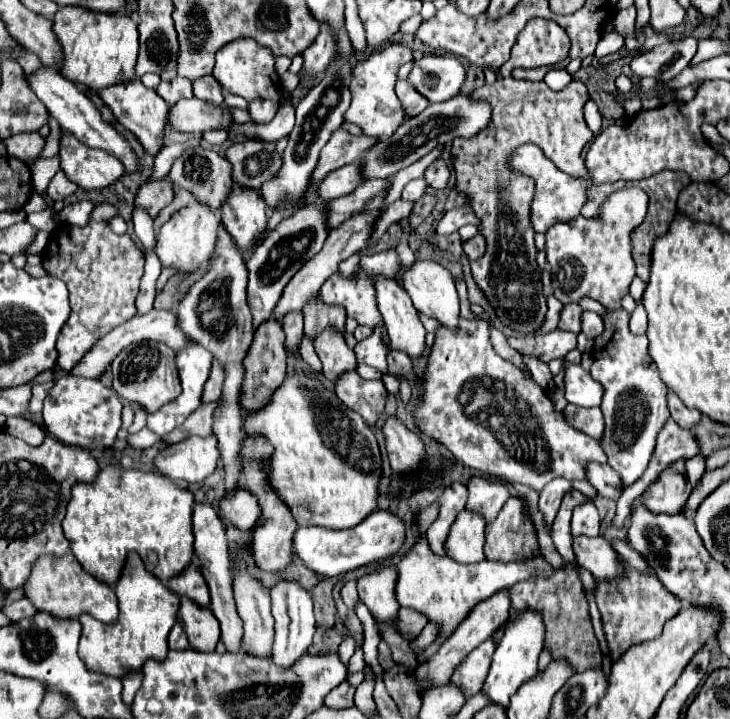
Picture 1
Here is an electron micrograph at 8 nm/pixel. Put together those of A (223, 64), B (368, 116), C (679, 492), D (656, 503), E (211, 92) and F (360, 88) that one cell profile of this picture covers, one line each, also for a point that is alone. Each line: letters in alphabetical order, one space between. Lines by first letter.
A
B F
C D
E

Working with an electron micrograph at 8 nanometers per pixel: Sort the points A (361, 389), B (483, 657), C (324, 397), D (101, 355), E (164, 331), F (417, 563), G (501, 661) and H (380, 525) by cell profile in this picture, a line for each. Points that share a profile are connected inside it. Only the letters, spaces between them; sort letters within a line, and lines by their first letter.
A
B
C
D E
F
G
H

